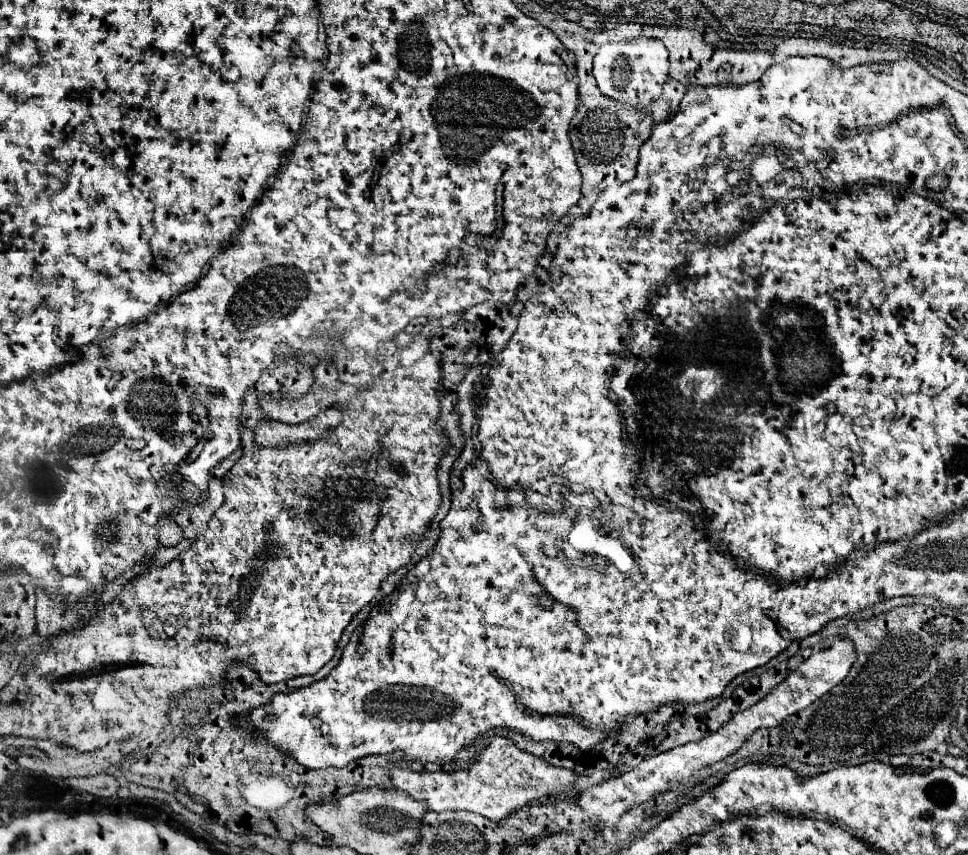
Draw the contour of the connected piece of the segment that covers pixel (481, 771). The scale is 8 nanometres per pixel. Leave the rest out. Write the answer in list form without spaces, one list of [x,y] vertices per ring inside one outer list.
[[[490,737],[488,745],[478,753],[478,759],[468,769],[414,773],[406,767],[400,767],[398,763],[392,763],[388,775],[394,789],[406,791],[416,801],[424,801],[428,805],[428,811],[462,809],[462,811],[478,813],[490,821],[500,821],[512,811],[518,811],[518,807],[524,807],[526,803],[542,801],[544,797],[550,795],[554,797],[570,795],[574,799],[578,799],[580,795],[574,791],[576,771],[554,767],[542,757],[520,751],[506,737]]]

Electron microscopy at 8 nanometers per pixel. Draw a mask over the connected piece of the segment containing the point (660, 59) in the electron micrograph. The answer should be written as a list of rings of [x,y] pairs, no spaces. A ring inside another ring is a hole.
[[[640,37],[634,41],[612,43],[612,47],[598,51],[592,73],[602,95],[620,103],[628,103],[636,109],[644,109],[650,107],[652,101],[662,93],[662,85],[668,79],[668,51],[658,43],[658,39]]]

